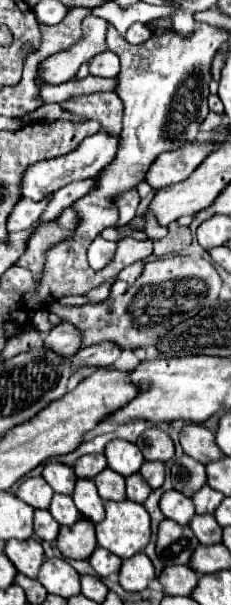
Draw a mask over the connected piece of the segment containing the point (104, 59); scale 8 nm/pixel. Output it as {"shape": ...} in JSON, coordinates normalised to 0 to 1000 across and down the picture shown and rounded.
{"shape":[[[450,83],[442,89],[407,93],[407,102],[390,102],[390,122],[398,126],[450,126],[485,129],[519,116],[519,99],[485,83]]]}

